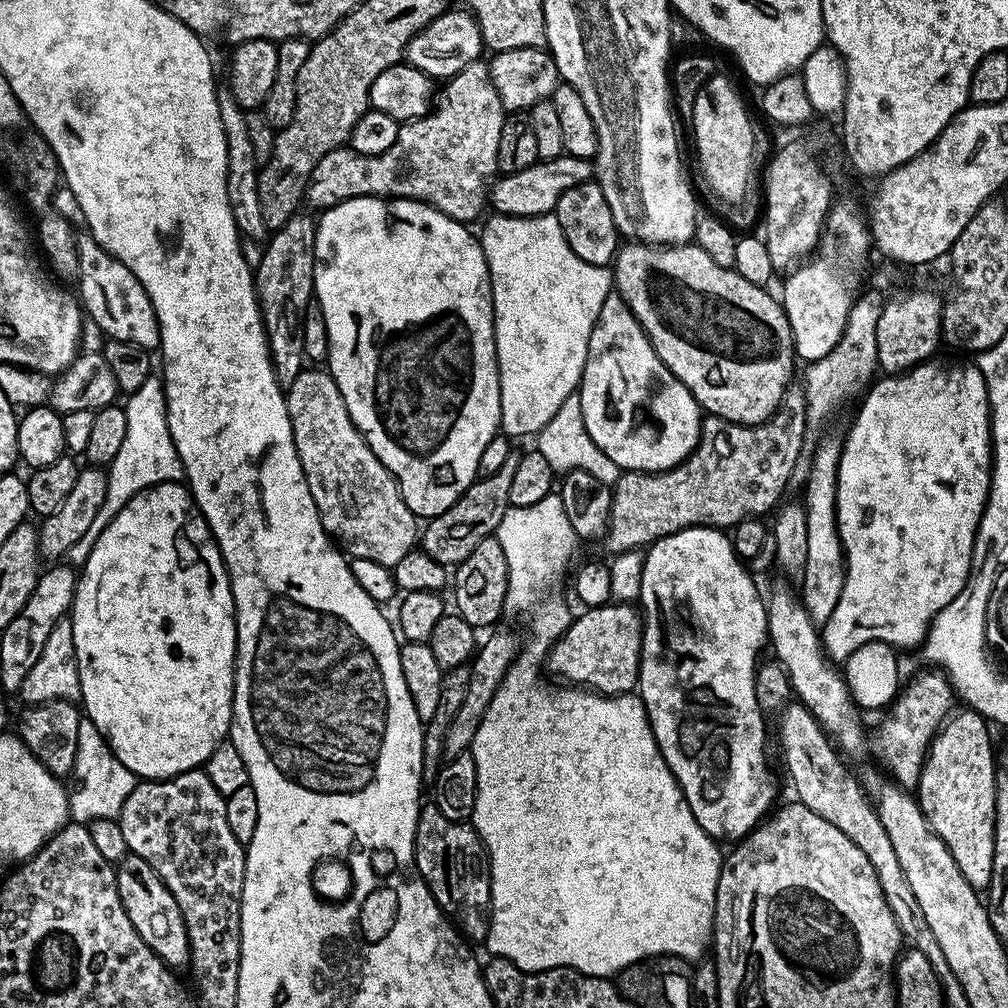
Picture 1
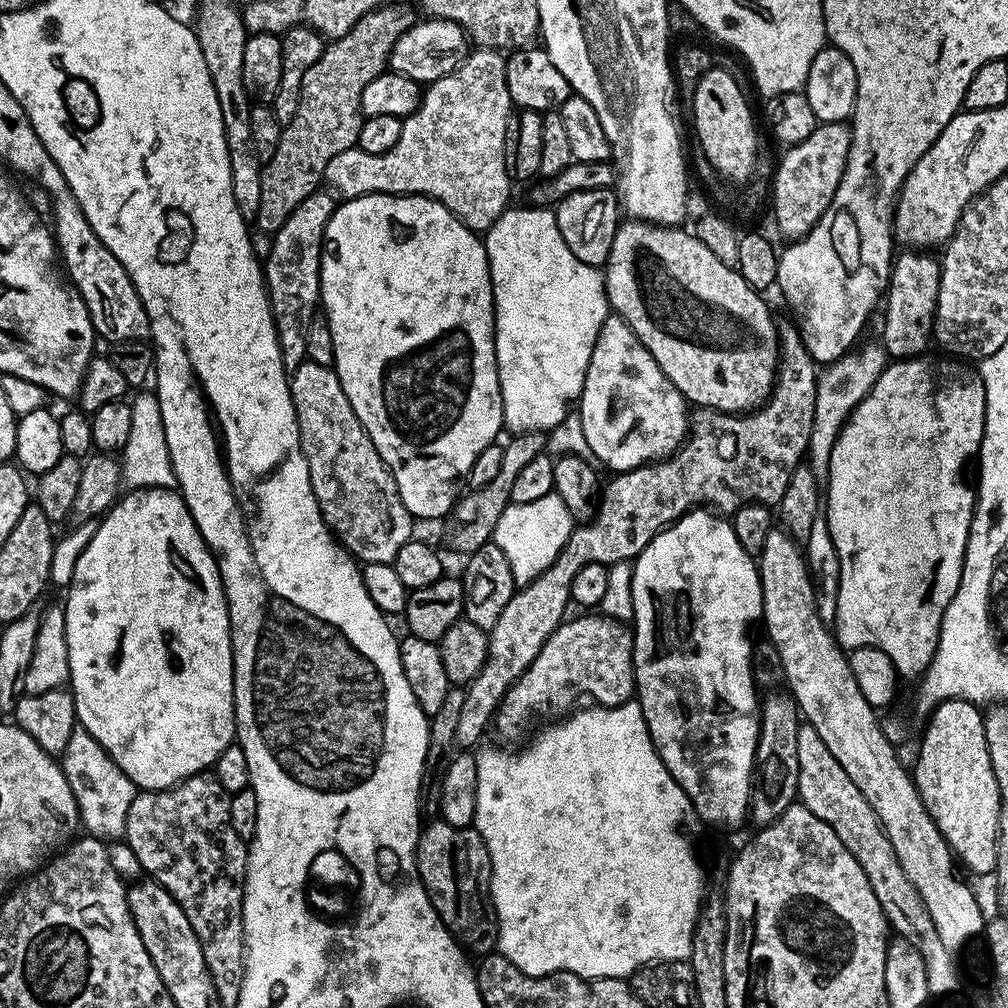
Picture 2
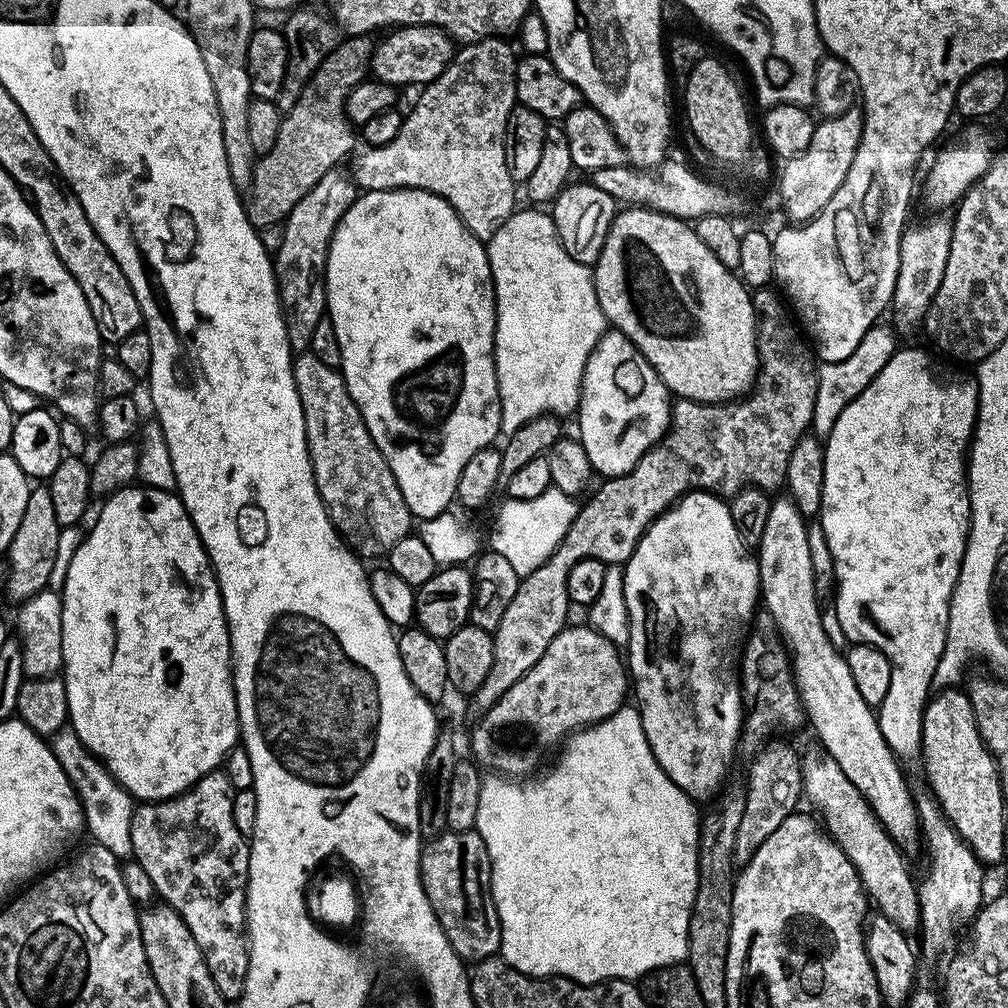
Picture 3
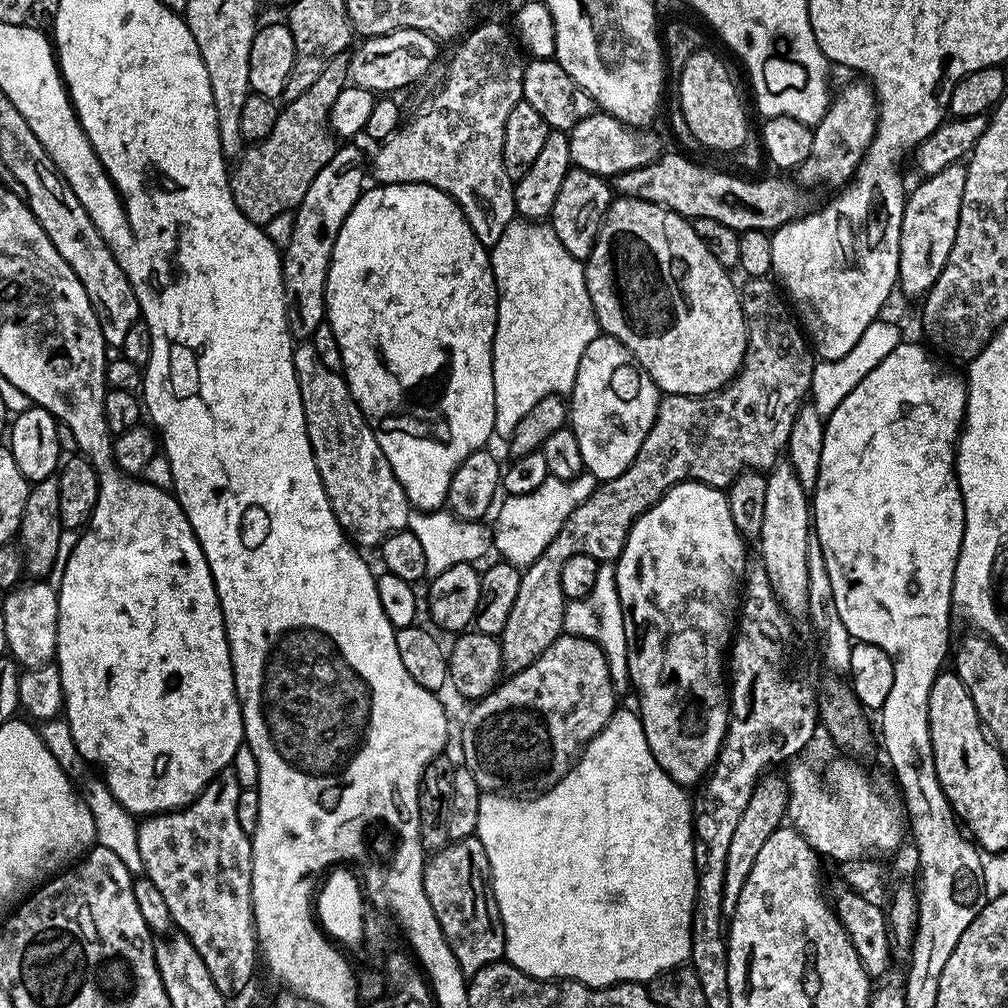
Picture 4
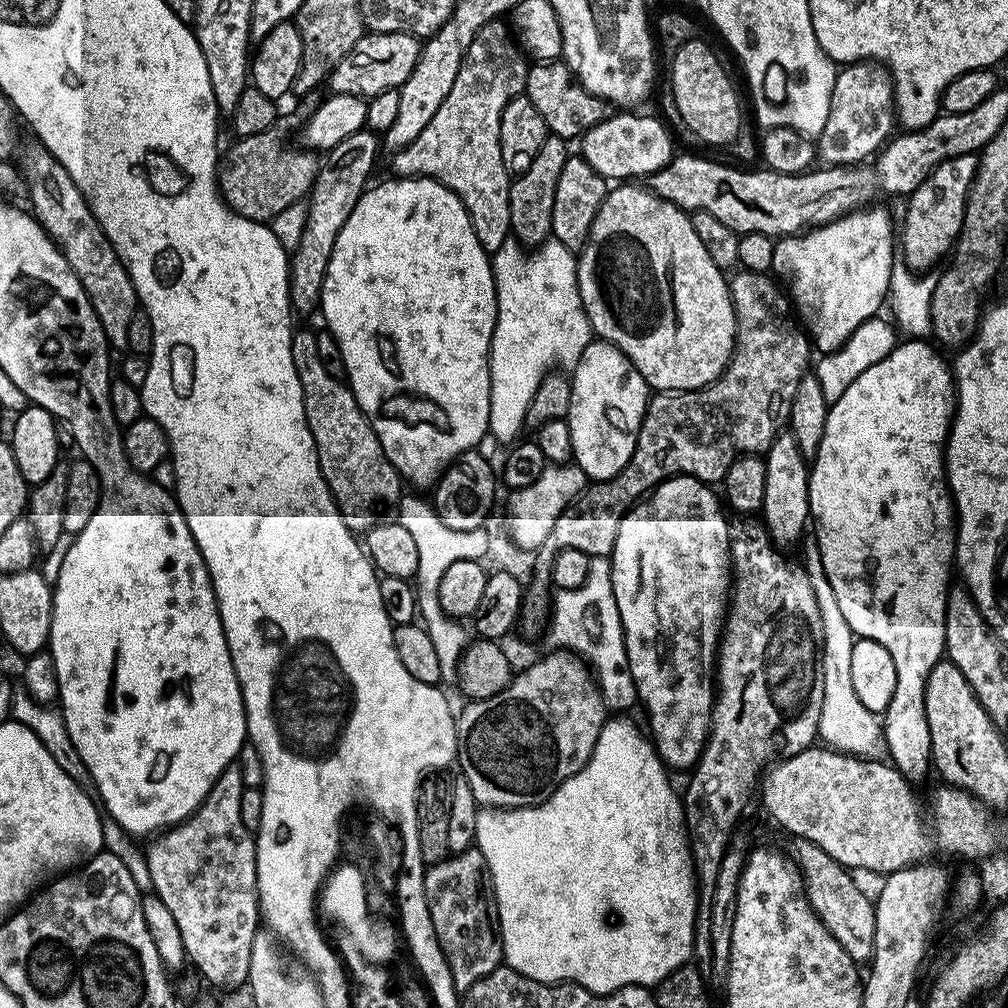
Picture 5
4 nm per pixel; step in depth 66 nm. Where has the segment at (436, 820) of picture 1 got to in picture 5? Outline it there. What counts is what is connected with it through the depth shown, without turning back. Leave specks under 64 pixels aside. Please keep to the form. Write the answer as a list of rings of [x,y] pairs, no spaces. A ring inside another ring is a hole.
[[[473,846],[464,852],[449,854],[446,859],[431,865],[424,873],[424,897],[430,910],[430,922],[434,922],[434,934],[440,943],[442,954],[450,966],[452,981],[457,993],[468,991],[474,982],[486,978],[494,969],[501,967],[504,947],[500,937],[500,919],[496,909],[496,895],[492,889],[492,875],[480,849]]]

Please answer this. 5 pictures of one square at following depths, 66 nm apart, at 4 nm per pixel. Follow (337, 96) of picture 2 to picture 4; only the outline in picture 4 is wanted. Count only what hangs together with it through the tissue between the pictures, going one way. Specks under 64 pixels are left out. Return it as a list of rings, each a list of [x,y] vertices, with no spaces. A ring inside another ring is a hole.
[[[347,55],[332,59],[306,94],[280,108],[272,133],[265,140],[245,147],[235,161],[236,168],[234,164],[230,172],[232,197],[250,222],[263,226],[270,218],[296,209],[302,198],[306,198],[306,190],[310,190],[310,182],[314,182],[318,170],[334,158],[338,140],[330,127],[330,117],[338,94],[342,94],[350,80],[348,61]]]

